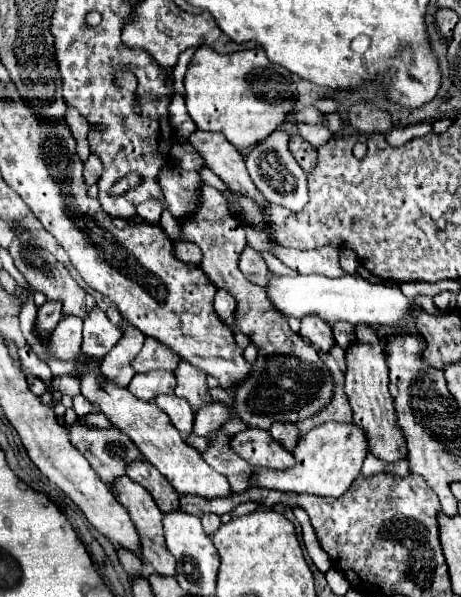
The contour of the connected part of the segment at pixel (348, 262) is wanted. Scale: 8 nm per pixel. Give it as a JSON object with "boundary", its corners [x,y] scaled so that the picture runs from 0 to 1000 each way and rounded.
{"boundary":[[[742,419],[738,422],[738,446],[759,459],[759,452],[777,452],[777,436],[759,419]]]}

